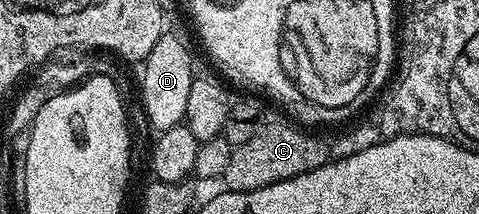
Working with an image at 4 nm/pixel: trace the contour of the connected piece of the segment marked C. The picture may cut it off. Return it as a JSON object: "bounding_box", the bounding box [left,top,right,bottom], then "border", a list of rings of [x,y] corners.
{"bounding_box":[223,121,331,192],"border":[[[266,121],[247,140],[247,144],[239,144],[231,152],[231,161],[223,175],[224,189],[235,192],[251,192],[259,188],[267,188],[284,178],[294,178],[308,170],[319,168],[323,163],[330,161],[331,146],[328,141],[308,134],[300,125],[288,126],[285,122]]]}

